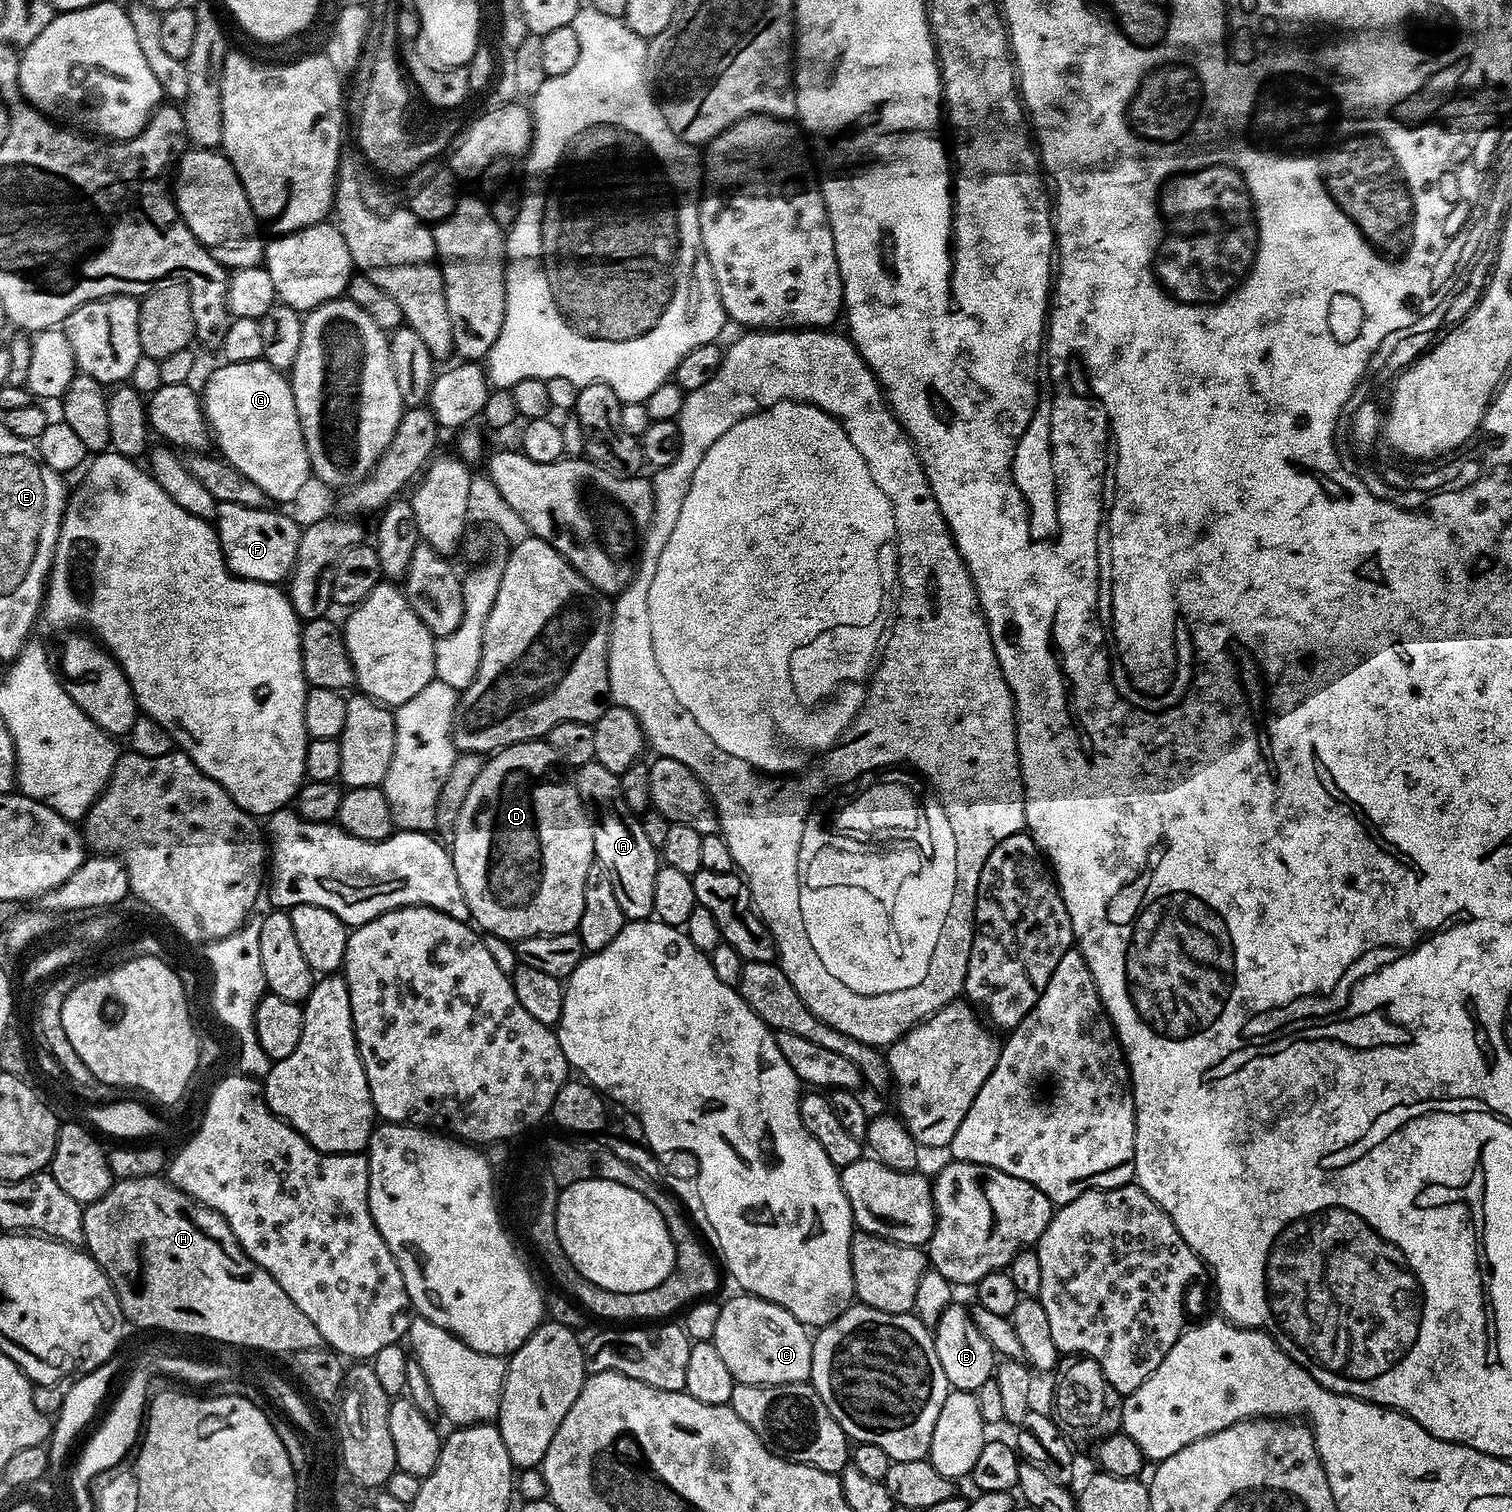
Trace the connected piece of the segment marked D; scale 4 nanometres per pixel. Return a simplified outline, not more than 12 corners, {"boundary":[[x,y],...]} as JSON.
{"boundary":[[543,739],[485,759],[450,851],[477,929],[579,929],[588,810]]}

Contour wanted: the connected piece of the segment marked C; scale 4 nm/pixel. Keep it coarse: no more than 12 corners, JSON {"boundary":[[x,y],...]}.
{"boundary":[[774,1302],[720,1304],[710,1341],[741,1384],[805,1383],[809,1329]]}

